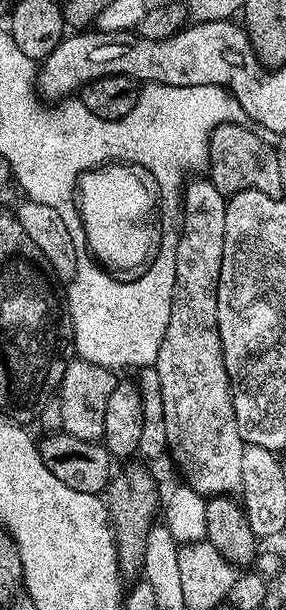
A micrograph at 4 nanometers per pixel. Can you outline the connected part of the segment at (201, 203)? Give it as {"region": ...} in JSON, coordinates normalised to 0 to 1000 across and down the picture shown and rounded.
{"region":[[[724,292],[664,293],[633,316],[633,359],[612,416],[612,475],[598,495],[598,521],[584,528],[584,548],[570,548],[570,567],[556,567],[549,595],[556,633],[570,633],[570,692],[584,698],[587,739],[647,779],[643,792],[710,815],[815,810],[839,802],[850,784],[850,738],[857,720],[836,711],[822,692],[815,639],[801,634],[801,615],[773,579],[759,477],[766,449],[780,443],[780,390],[794,370],[787,338],[794,323],[766,318]]]}

